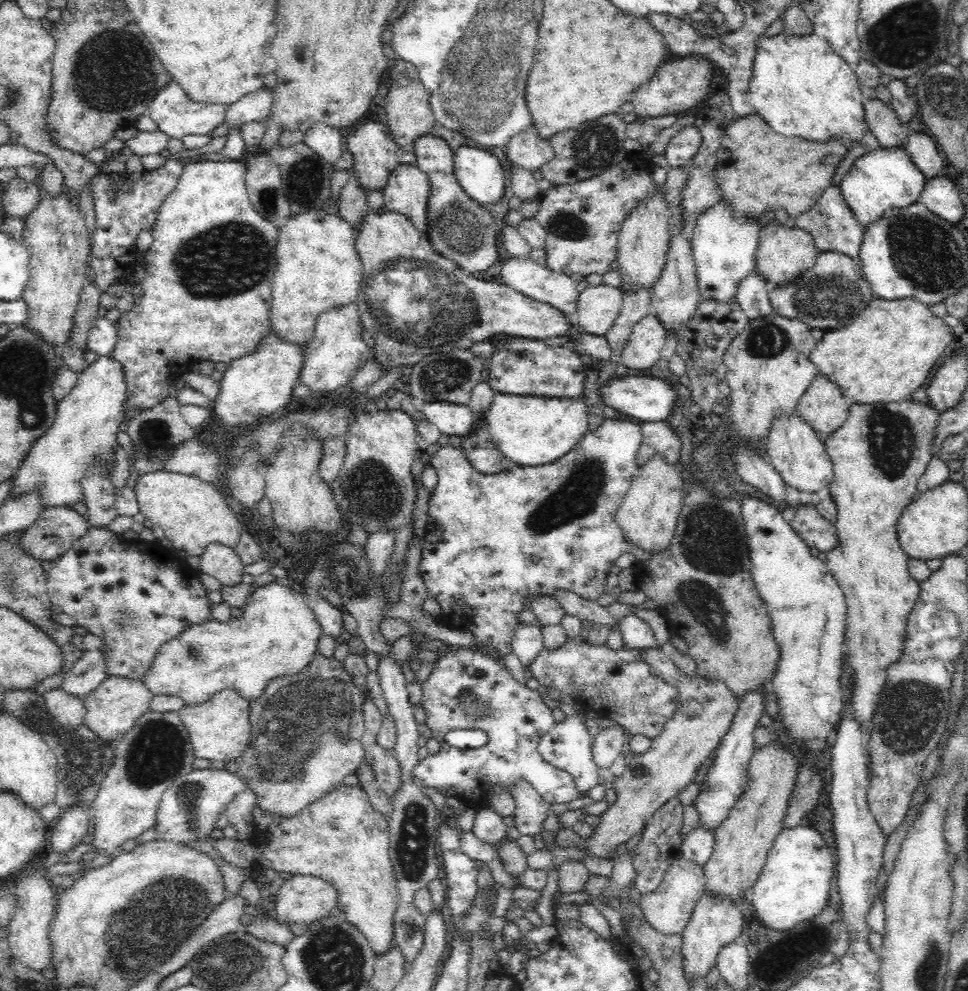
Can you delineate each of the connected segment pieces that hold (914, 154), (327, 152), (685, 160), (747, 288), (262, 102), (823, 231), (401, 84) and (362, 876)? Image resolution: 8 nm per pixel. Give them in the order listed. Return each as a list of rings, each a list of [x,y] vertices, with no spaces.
[[[926,132],[909,136],[902,148],[928,180],[942,175],[943,169],[948,166],[940,147]]]
[[[317,125],[304,137],[303,143],[311,148],[312,152],[318,153],[320,158],[330,164],[331,172],[337,175],[336,164],[344,151],[344,139],[340,133],[324,125]]]
[[[692,125],[683,128],[672,137],[665,149],[668,166],[672,168],[687,165],[702,144],[702,132]]]
[[[755,270],[740,282],[736,302],[743,309],[748,321],[774,314],[769,291],[766,281]]]
[[[266,86],[259,88],[258,91],[249,92],[238,102],[234,102],[225,108],[224,120],[230,128],[241,127],[253,121],[260,123],[263,118],[269,115],[273,98],[272,88],[269,89]]]
[[[838,186],[826,188],[814,206],[808,212],[799,214],[795,221],[796,227],[812,236],[819,253],[831,250],[832,252],[843,253],[844,256],[850,256],[857,263],[860,263],[860,246],[862,246],[864,230],[844,202]]]
[[[396,59],[391,66],[391,87],[384,110],[387,118],[386,125],[391,130],[395,143],[406,149],[408,153],[414,153],[414,142],[420,136],[431,135],[436,124],[427,96],[427,89],[420,82],[416,67],[406,60]]]
[[[344,784],[339,789],[326,793],[294,818],[273,820],[272,824],[264,824],[264,828],[256,824],[252,838],[244,842],[261,849],[263,856],[258,860],[258,868],[274,869],[278,873],[320,877],[326,882],[331,882],[338,892],[336,907],[344,912],[345,920],[363,933],[376,958],[389,954],[393,948],[394,915],[399,899],[399,890],[396,889],[395,874],[388,855],[390,834],[387,818],[371,806],[368,795],[359,785]]]

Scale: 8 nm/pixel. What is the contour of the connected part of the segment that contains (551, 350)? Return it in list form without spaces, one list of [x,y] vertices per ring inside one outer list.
[[[510,338],[504,344],[494,345],[493,357],[488,361],[490,376],[488,383],[493,386],[493,391],[510,393],[524,397],[548,398],[580,398],[583,397],[584,364],[580,358],[558,346],[546,346],[542,342],[534,342],[527,338]]]

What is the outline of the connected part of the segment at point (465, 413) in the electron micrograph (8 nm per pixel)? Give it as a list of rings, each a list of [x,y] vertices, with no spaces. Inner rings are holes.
[[[444,401],[432,403],[416,402],[417,408],[426,420],[434,423],[440,432],[449,436],[464,437],[472,432],[478,420],[467,405],[452,404]]]

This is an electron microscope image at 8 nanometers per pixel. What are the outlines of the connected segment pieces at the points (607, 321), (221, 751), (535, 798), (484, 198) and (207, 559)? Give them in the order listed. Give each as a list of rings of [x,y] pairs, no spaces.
[[[588,285],[577,298],[577,328],[588,335],[605,336],[619,315],[621,302],[620,288]]]
[[[224,689],[216,696],[212,696],[210,700],[205,701],[204,704],[184,706],[177,710],[179,719],[189,732],[195,758],[209,760],[216,766],[222,766],[226,762],[235,762],[239,756],[242,756],[251,737],[251,721],[247,713],[249,708],[250,704],[235,689]]]
[[[516,782],[510,790],[515,800],[514,821],[520,835],[532,836],[543,830],[551,805],[546,802],[529,782]]]
[[[478,146],[472,148],[458,148],[454,152],[454,176],[457,178],[461,189],[480,206],[490,209],[498,204],[504,196],[504,171],[500,161],[495,155],[484,150],[478,150]]]
[[[214,541],[208,544],[199,558],[199,570],[216,578],[221,586],[236,586],[242,582],[245,566],[234,549],[228,548],[228,545]]]

